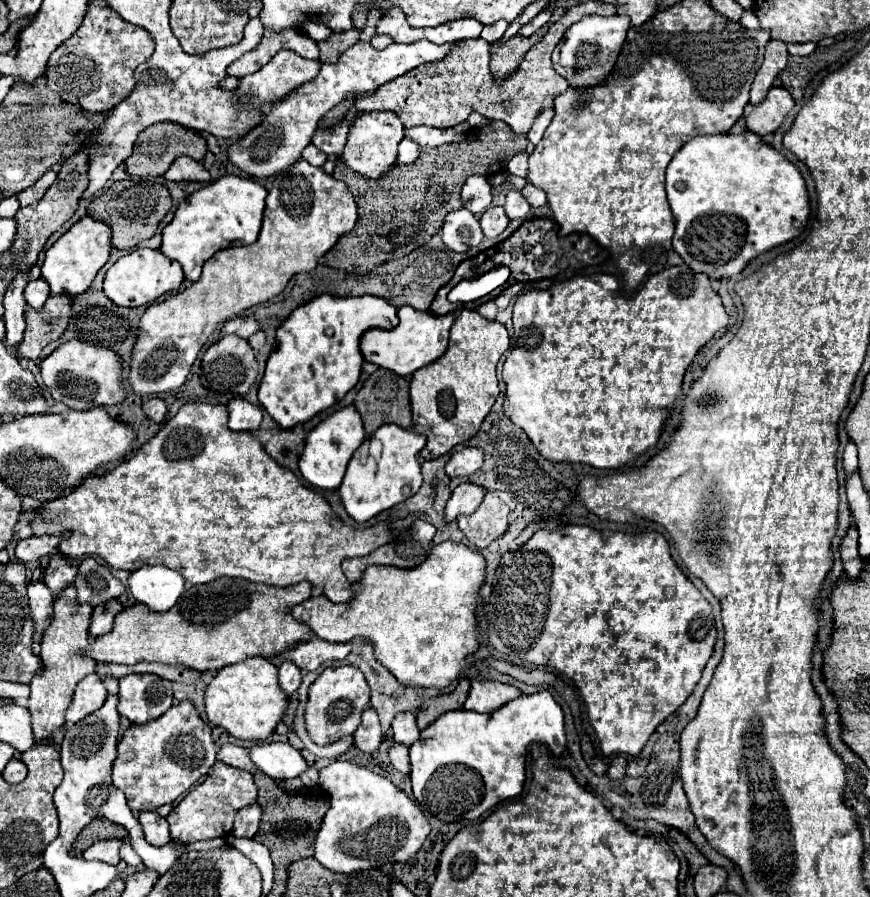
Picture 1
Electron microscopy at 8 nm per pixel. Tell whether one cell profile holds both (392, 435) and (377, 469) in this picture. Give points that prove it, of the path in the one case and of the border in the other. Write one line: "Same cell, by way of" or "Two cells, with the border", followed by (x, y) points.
Same cell, by way of (378, 469)

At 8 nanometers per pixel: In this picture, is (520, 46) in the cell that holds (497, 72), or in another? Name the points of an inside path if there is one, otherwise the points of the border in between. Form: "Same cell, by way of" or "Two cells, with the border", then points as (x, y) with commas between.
Same cell, by way of (509, 59)

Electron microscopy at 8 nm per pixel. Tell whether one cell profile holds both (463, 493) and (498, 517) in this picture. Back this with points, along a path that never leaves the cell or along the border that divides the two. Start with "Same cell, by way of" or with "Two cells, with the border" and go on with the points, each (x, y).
Two cells, with the border (459, 520), (463, 515), (470, 515), (472, 512), (475, 512), (478, 506), (485, 500), (485, 495), (489, 491)

